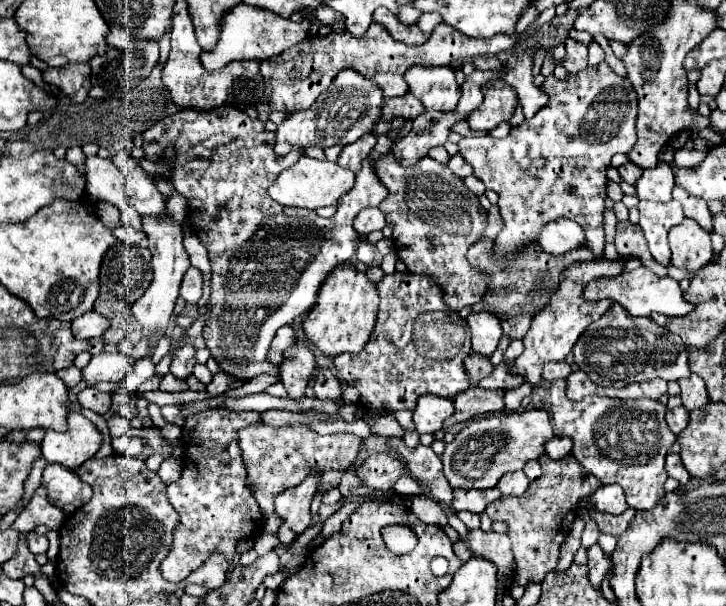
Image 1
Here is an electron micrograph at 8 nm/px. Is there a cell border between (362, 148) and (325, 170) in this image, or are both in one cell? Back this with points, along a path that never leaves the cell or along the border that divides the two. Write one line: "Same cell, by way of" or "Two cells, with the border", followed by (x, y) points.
Two cells, with the border (337, 162), (338, 165), (340, 165), (340, 167), (345, 167), (346, 169), (349, 169), (349, 172), (355, 174)

